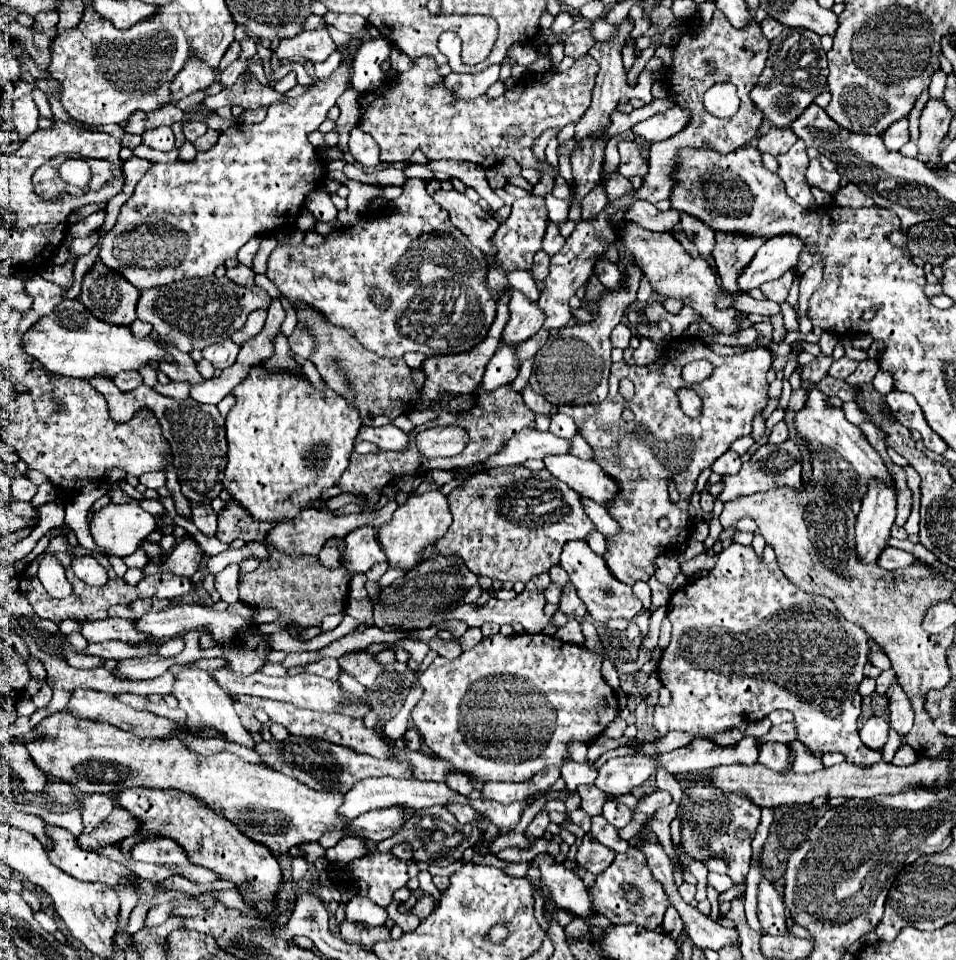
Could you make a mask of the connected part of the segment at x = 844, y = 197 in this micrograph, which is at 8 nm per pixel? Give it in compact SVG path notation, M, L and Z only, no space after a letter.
M847 184L843 188L839 188L839 192L835 194L835 202L839 206L851 206L851 208L861 208L861 206L873 206L875 202L871 202L871 198L867 198L855 184Z

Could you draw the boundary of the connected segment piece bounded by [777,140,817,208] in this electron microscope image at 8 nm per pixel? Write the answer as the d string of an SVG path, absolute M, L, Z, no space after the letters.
M797 140L787 154L781 154L779 158L779 172L777 176L785 182L787 194L803 208L815 208L815 198L809 190L809 184L805 182L805 170L809 166L809 158L805 152L805 144Z

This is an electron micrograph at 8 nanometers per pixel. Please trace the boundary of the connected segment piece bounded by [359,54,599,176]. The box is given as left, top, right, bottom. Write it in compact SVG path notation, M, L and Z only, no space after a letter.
M585 54L577 58L575 64L565 72L525 72L521 80L511 88L505 90L503 96L489 100L485 96L473 100L457 100L449 90L443 90L443 76L437 74L437 64L433 58L417 58L415 66L407 72L397 74L393 80L387 80L379 90L371 94L361 94L361 122L359 128L373 136L373 140L381 148L381 162L403 162L413 156L415 150L421 150L427 160L459 160L459 162L475 162L483 168L501 162L503 158L515 158L523 168L535 170L549 170L553 176L555 172L549 168L547 162L537 162L531 152L533 140L547 128L563 128L569 122L579 122L583 112L587 110L587 102L591 100L591 90L595 84L595 74L599 64Z

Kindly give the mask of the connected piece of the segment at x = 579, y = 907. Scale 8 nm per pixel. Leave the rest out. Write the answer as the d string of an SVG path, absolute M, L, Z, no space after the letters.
M537 854L531 860L531 868L539 868L541 878L539 884L549 888L549 896L559 908L567 908L581 918L591 918L595 916L595 908L589 896L587 886L583 880L563 864L555 862L553 856L549 854Z

